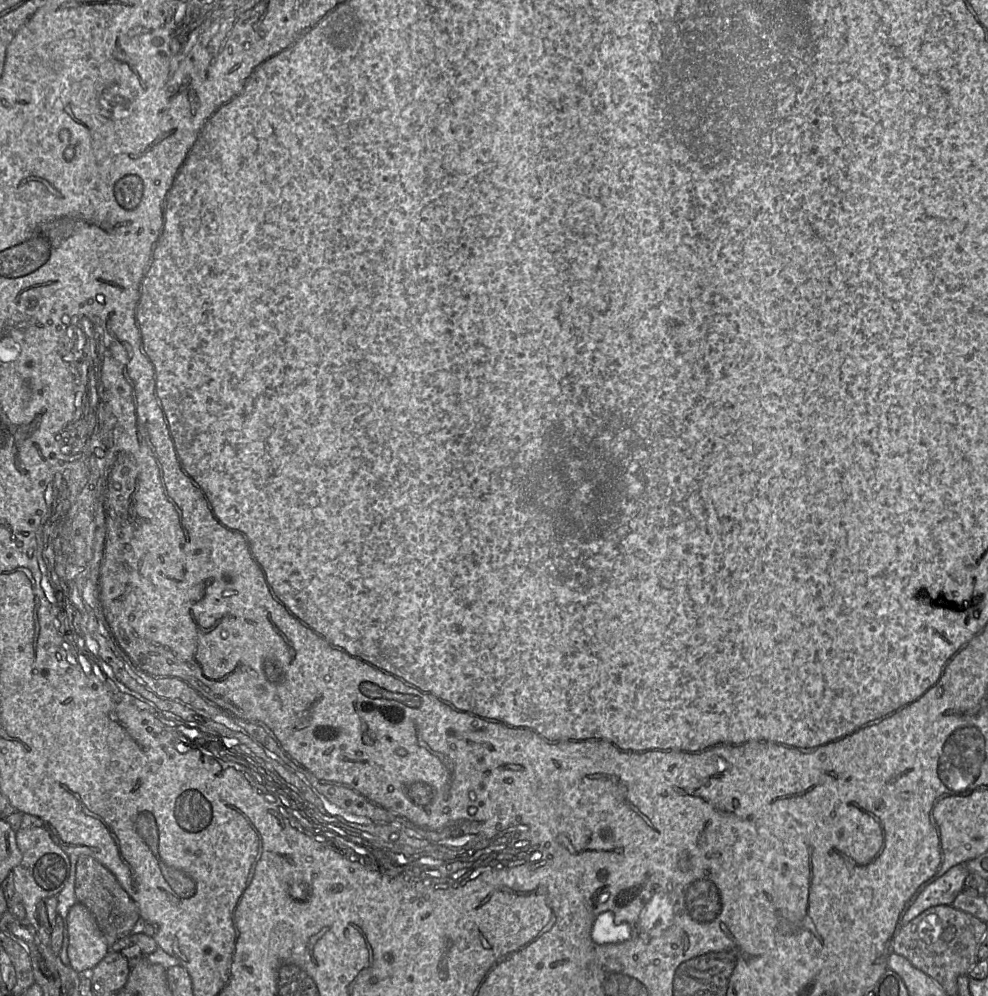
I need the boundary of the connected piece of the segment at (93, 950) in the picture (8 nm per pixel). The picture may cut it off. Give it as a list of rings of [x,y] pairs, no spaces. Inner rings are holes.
[[[75,903],[67,915],[70,966],[79,974],[88,974],[109,952],[109,946],[93,914]]]

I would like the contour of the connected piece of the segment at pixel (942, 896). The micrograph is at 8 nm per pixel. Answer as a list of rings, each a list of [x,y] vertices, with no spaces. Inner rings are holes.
[[[959,863],[929,884],[904,914],[902,926],[930,907],[952,905],[957,895],[963,891],[968,874],[966,863]]]

